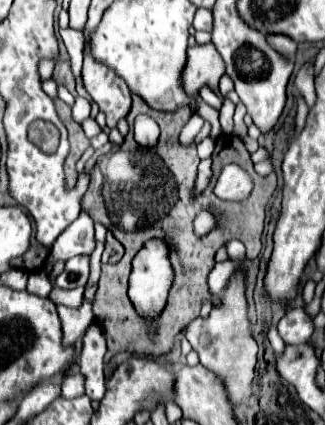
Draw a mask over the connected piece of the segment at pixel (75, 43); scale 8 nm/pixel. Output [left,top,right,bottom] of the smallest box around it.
[59,28,92,102]

